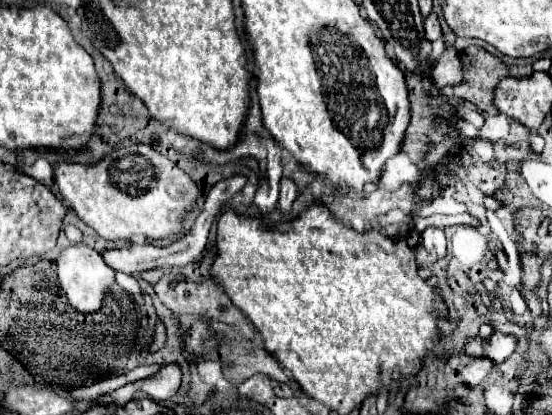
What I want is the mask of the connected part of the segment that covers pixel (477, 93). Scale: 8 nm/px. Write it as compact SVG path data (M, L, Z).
M467 47L461 53L463 65L463 79L461 83L453 85L455 97L473 103L487 115L499 115L499 109L493 103L493 91L501 77L523 79L533 75L531 65L505 65L501 59L493 57L481 47Z

